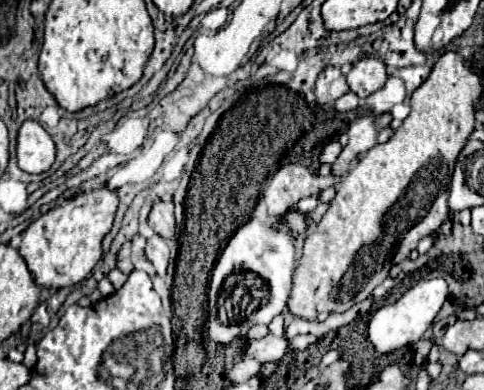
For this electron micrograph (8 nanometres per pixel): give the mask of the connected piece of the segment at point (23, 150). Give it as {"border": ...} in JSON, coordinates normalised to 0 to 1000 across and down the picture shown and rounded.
{"border":[[[52,310],[35,351],[35,418],[56,444],[89,444],[114,413],[114,372],[76,310]]]}

